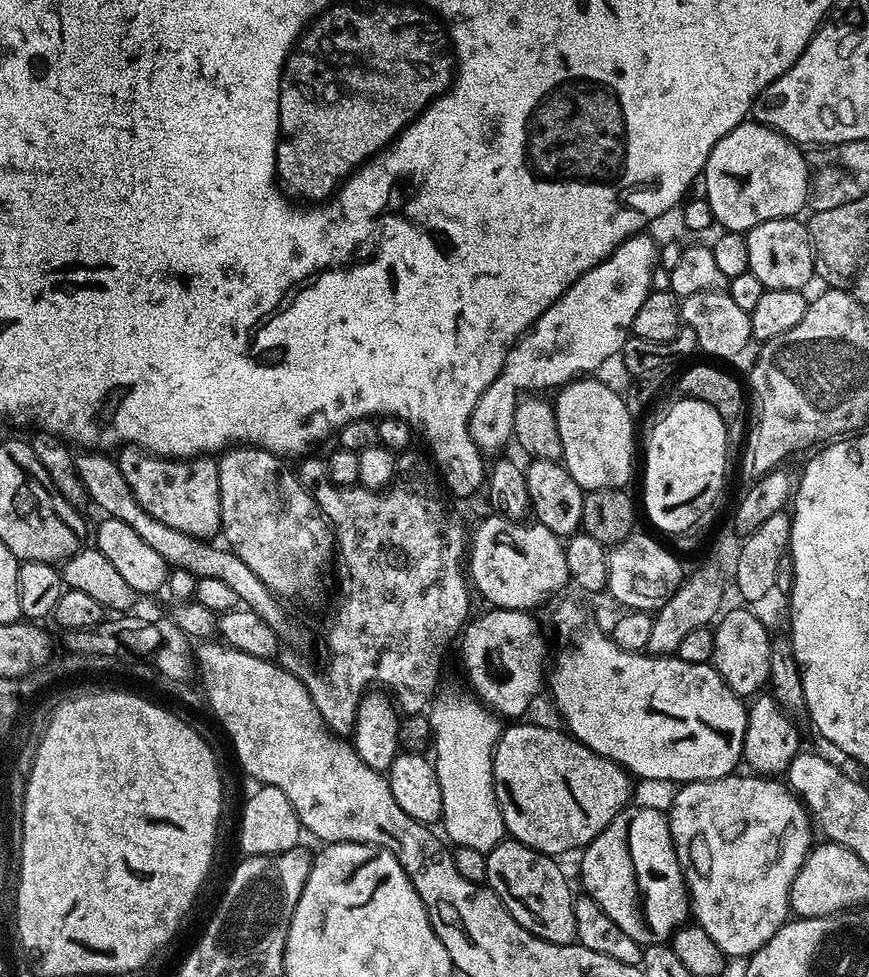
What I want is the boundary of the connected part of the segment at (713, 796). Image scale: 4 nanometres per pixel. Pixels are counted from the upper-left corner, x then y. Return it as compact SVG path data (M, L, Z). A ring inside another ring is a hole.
M759 774L740 775L723 776L717 780L693 780L677 787L680 789L677 790L676 797L672 800L672 812L667 813L668 825L672 831L672 841L676 847L680 865L684 868L684 883L690 886L691 915L694 917L695 923L702 930L706 930L706 934L717 943L717 946L724 952L725 957L728 958L732 958L732 956L741 956L741 958L751 956L786 923L790 916L788 906L790 886L795 882L798 870L804 865L804 859L808 857L809 852L814 847L814 841L812 841L814 828L810 823L810 817L803 803L798 799L796 793L788 787L787 783L776 778L765 778Z

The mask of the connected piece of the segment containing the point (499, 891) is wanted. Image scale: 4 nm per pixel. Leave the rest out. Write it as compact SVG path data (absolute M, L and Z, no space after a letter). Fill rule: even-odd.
M505 838L486 854L486 870L487 887L527 932L551 944L571 944L576 940L574 891L564 877L565 869L553 857Z

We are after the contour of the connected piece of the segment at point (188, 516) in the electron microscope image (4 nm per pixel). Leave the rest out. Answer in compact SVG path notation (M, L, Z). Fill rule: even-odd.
M135 446L121 447L119 452L118 465L134 498L158 522L199 538L212 538L208 536L221 531L220 466L211 455L169 458Z

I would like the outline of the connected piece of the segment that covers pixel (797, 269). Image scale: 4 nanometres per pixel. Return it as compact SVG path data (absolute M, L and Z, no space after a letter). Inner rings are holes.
M785 218L767 220L754 226L746 234L748 242L748 272L764 290L807 289L807 284L814 280L812 267L812 244L808 240L808 230L799 219Z

